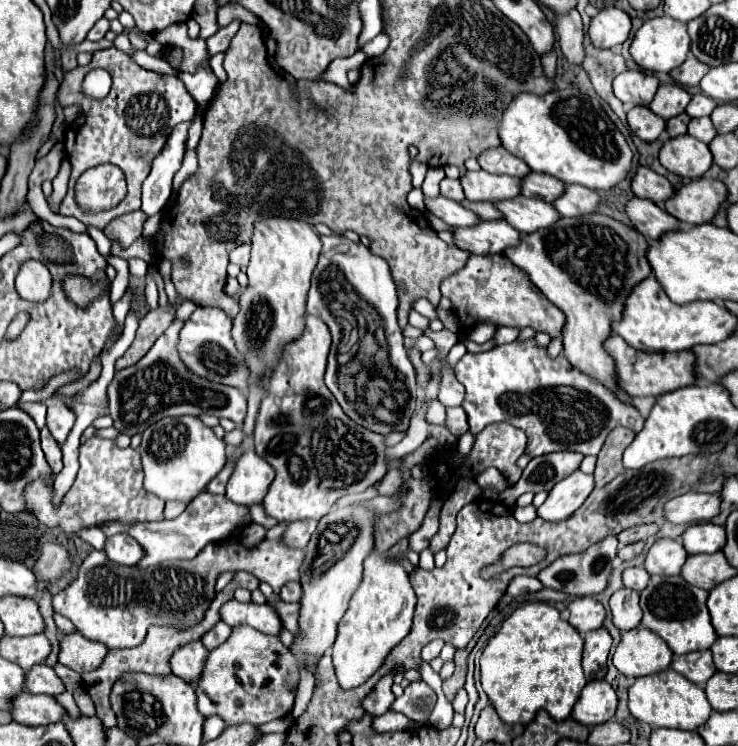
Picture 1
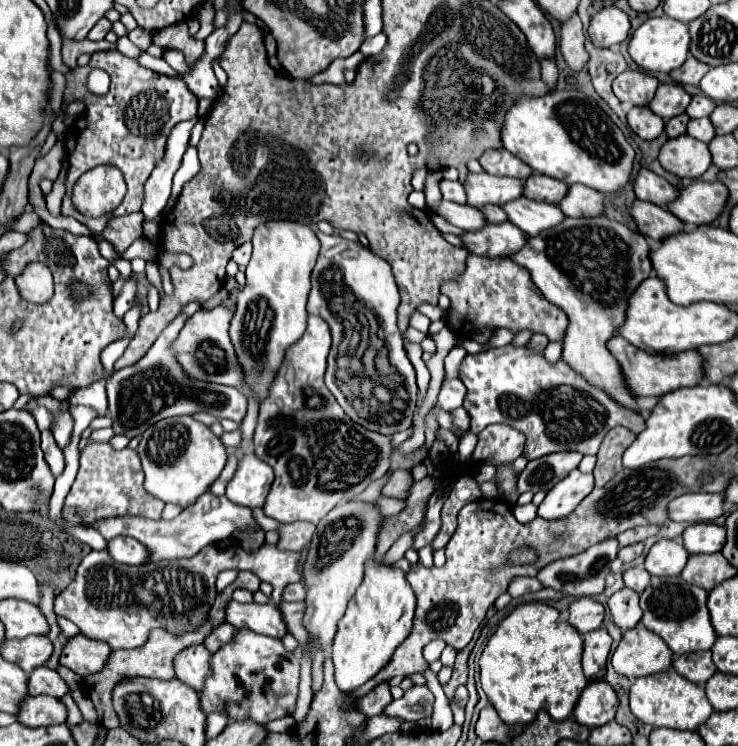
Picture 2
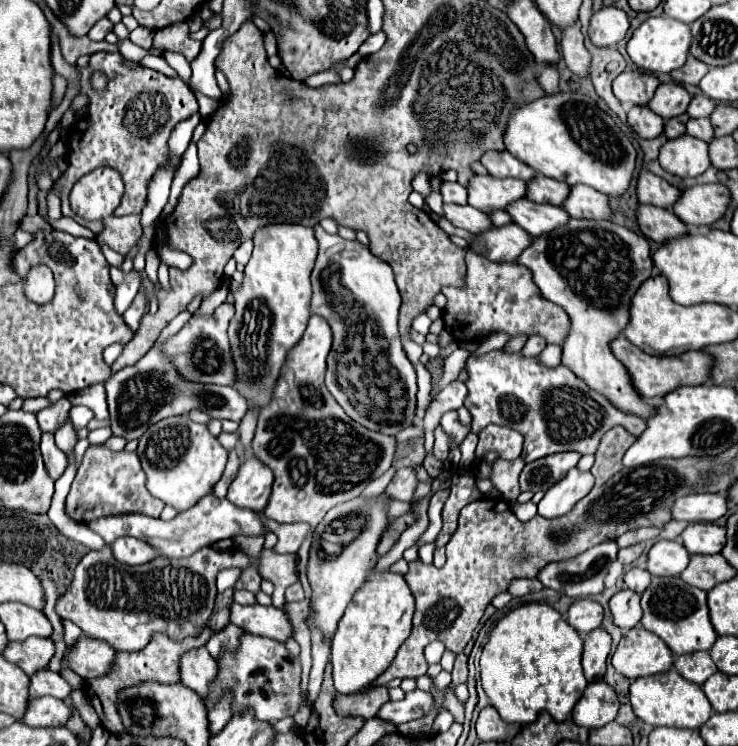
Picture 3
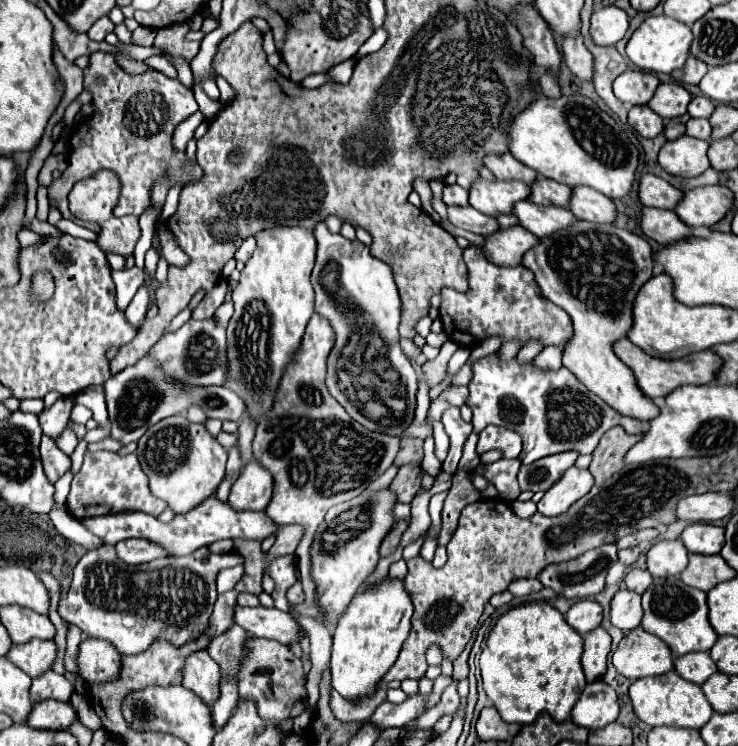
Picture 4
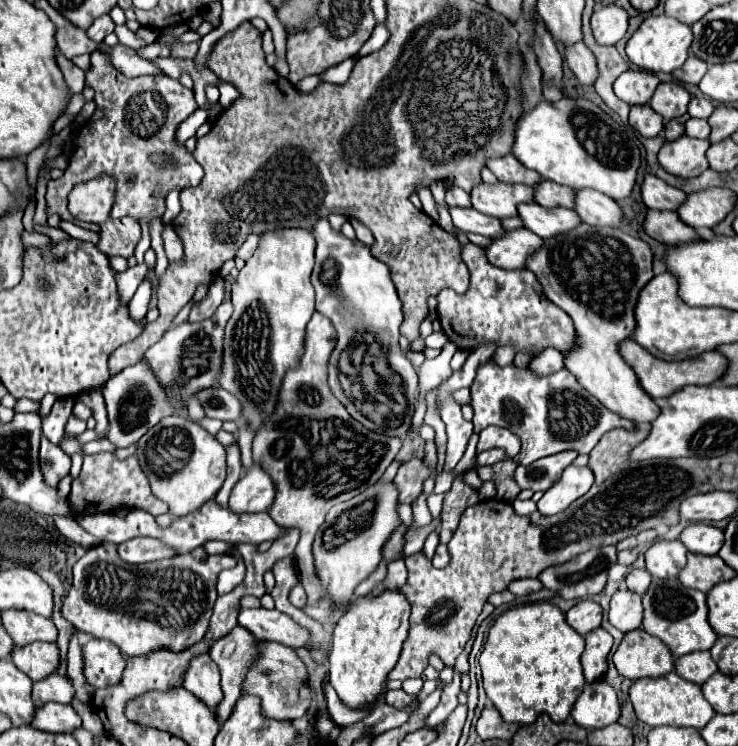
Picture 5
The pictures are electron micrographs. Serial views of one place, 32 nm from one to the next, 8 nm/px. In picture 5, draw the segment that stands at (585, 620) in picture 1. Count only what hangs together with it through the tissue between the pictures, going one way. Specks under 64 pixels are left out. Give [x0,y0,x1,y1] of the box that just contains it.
[566,600,602,634]

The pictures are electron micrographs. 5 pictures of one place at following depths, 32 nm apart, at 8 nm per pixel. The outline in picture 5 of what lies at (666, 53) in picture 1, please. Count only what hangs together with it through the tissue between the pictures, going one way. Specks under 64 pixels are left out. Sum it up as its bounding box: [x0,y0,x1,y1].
[626,16,692,72]

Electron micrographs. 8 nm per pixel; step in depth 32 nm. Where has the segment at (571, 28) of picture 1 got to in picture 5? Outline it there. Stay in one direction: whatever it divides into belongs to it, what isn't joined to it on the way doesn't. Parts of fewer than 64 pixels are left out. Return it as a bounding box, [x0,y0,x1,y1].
[564,42,598,84]

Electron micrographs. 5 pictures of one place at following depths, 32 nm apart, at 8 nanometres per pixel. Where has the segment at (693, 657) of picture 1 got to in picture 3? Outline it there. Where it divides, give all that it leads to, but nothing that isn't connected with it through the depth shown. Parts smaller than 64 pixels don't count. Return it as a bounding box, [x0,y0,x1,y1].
[674,651,718,686]

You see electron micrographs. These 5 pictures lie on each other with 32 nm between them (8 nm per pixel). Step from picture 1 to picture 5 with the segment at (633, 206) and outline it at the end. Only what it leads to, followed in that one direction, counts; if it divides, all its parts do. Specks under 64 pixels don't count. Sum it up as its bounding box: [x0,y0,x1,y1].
[644,210,698,246]

